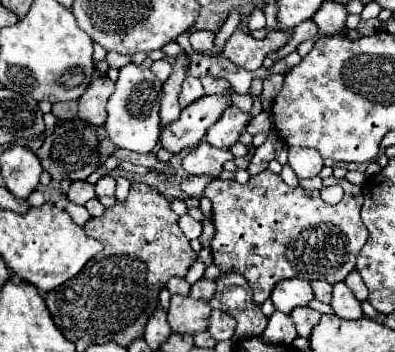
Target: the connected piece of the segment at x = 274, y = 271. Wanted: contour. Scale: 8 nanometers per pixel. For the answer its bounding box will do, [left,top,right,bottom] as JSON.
[205,170,367,306]

